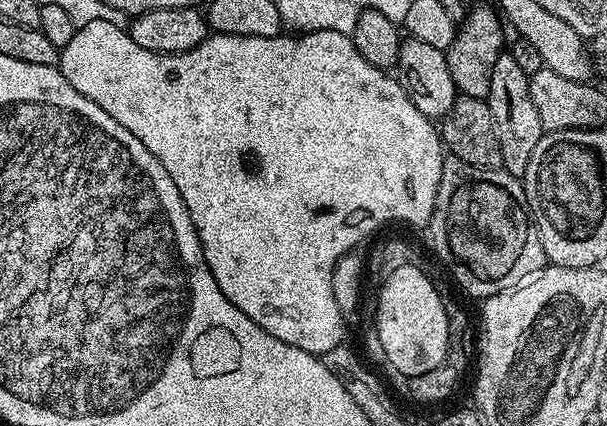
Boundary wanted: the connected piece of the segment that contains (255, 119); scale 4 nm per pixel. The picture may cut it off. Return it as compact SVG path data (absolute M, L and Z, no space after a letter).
M92 20L92 24L77 27L68 40L68 44L60 50L60 69L63 76L88 100L100 104L116 124L128 128L156 160L172 176L172 184L180 188L180 196L188 208L188 216L192 216L192 224L202 241L204 260L216 280L220 284L220 292L244 316L256 320L264 332L272 332L276 340L284 340L292 344L292 348L300 348L309 354L319 356L332 352L332 348L343 345L346 330L342 327L344 315L337 307L332 294L332 276L334 265L355 249L361 238L366 238L377 226L385 222L410 222L414 226L425 227L430 221L436 192L440 184L440 172L444 147L440 137L440 130L433 121L424 116L412 104L406 89L398 83L397 77L387 71L376 68L360 56L354 47L353 37L349 34L332 32L331 30L317 30L311 34L299 33L294 38L279 36L265 38L264 36L232 36L231 34L211 33L196 48L183 54L159 54L156 50L140 48L136 40L123 27L108 24L108 20Z

